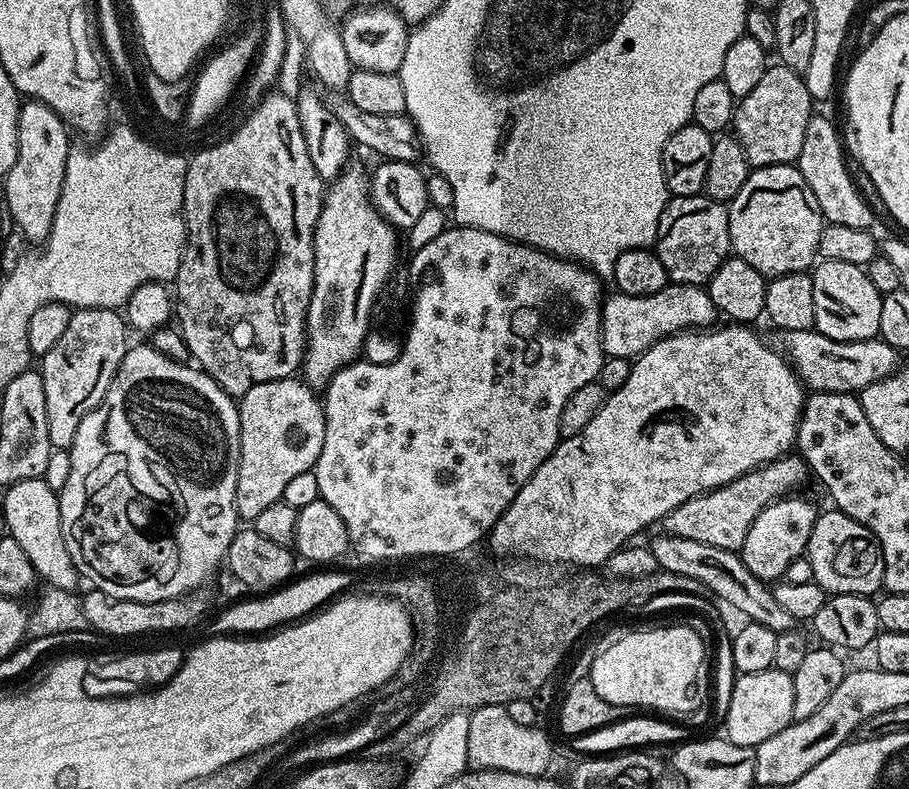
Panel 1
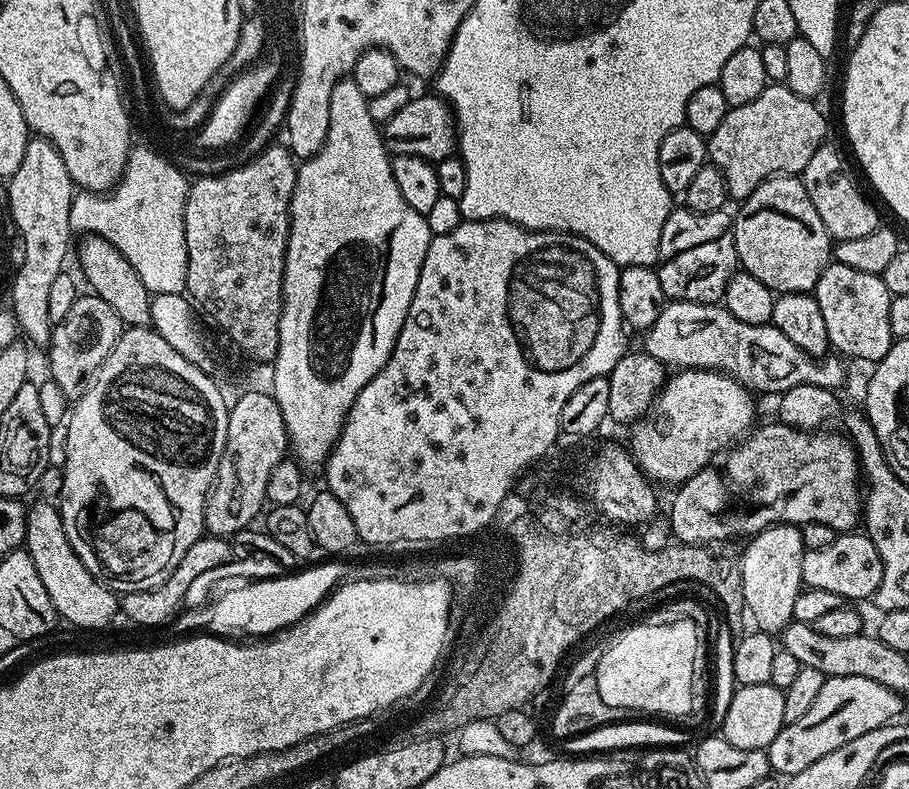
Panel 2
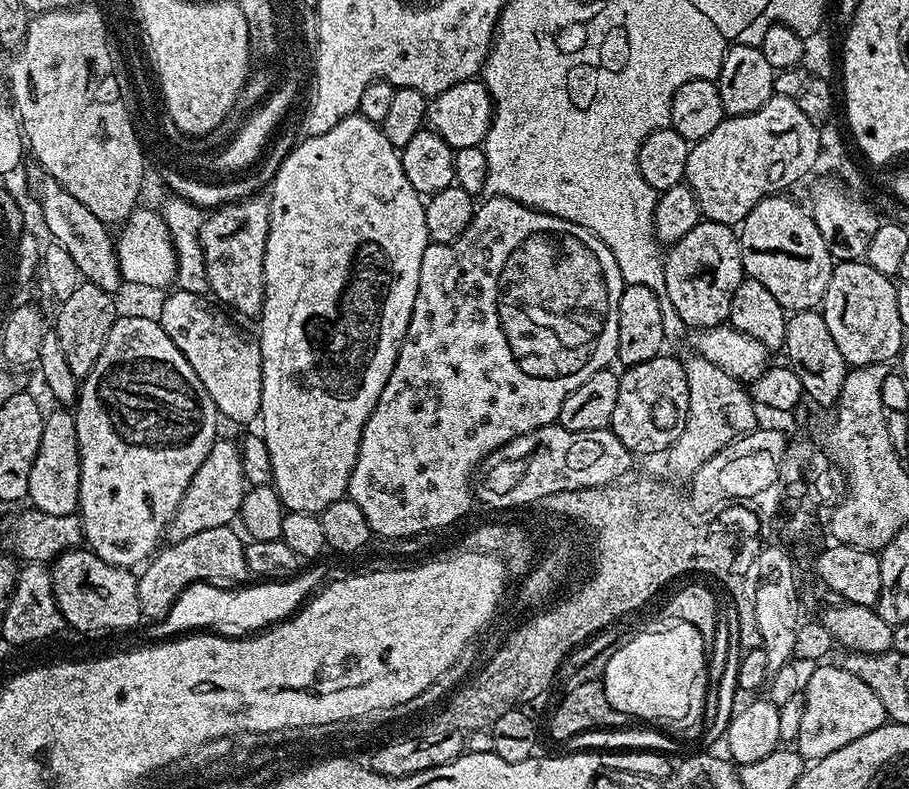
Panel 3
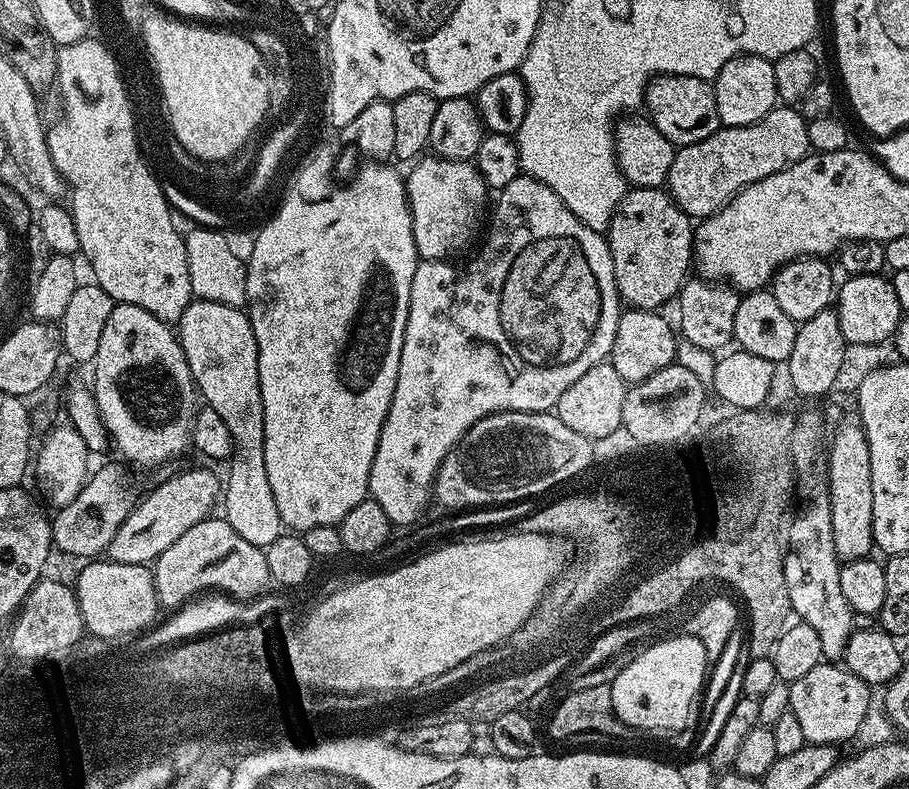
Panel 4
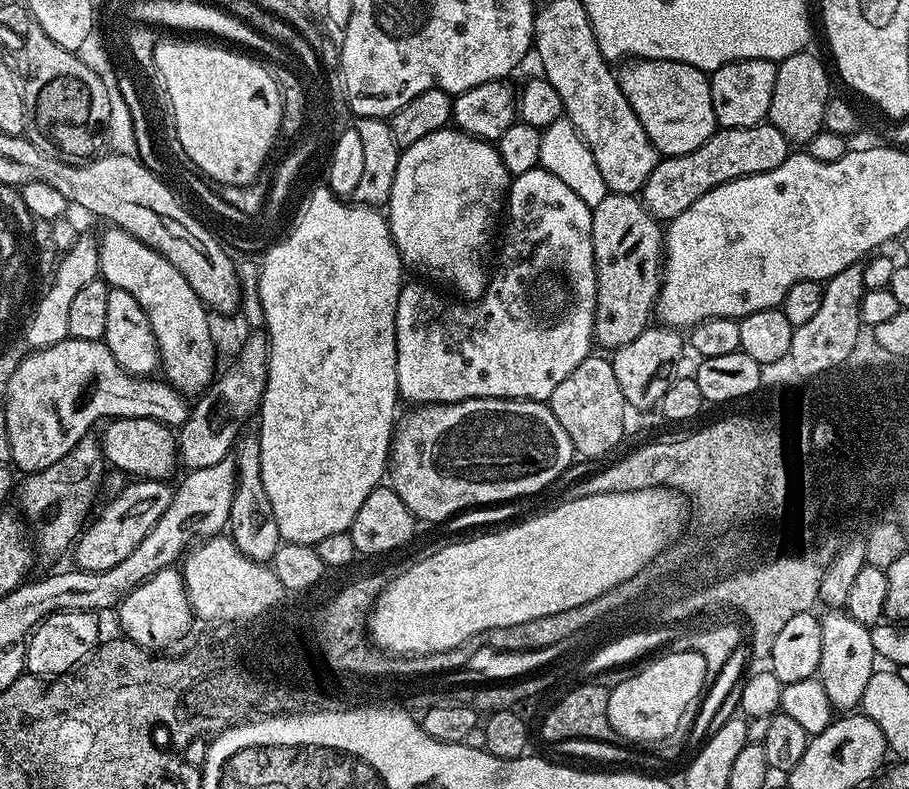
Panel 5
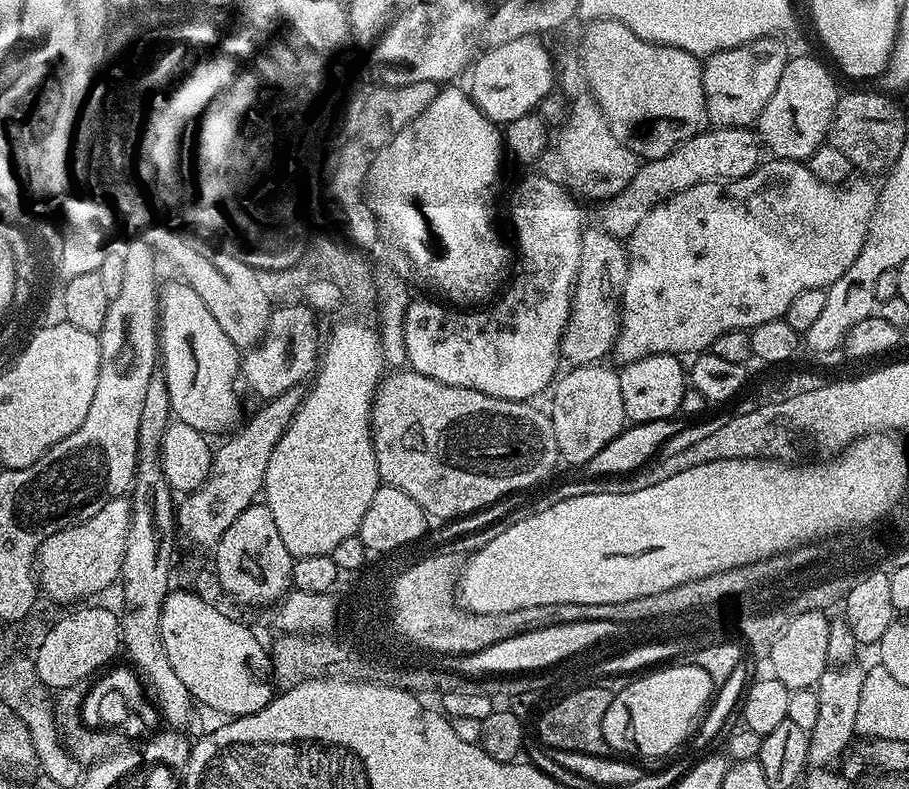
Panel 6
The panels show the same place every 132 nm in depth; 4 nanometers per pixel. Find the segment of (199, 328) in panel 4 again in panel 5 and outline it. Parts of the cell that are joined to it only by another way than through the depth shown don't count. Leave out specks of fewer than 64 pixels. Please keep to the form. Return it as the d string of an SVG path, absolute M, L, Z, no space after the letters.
M241 435L234 449L236 461L236 493L230 506L228 528L233 544L246 558L259 562L271 561L271 558L282 543L278 534L278 522L274 522L274 510L270 506L270 498L262 486L262 462L260 461L259 435Z

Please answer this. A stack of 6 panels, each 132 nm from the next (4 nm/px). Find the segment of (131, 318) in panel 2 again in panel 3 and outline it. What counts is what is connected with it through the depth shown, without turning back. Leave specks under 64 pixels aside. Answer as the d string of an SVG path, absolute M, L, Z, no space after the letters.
M32 162L29 165L28 188L40 203L40 216L44 219L49 234L52 235L49 237L58 246L62 246L62 250L70 253L70 258L74 258L74 266L78 266L81 277L87 283L113 294L119 293L118 290L122 287L120 267L116 257L113 233L108 233L111 232L109 225L99 220L94 214L90 214L90 210L86 210L86 206L82 206L82 202L78 202L74 194L66 191L39 164Z

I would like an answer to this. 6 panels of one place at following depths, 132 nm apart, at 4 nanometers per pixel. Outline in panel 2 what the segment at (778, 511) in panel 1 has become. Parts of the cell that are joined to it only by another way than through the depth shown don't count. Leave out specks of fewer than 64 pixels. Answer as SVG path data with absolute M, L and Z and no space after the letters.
M775 524L764 529L751 537L746 548L740 554L739 561L739 579L741 584L741 593L743 596L745 609L752 616L757 624L757 629L766 632L771 636L779 635L783 632L786 625L792 622L794 604L797 602L797 596L803 589L804 583L801 578L802 558L806 551L806 543L801 534L803 532L797 525Z

